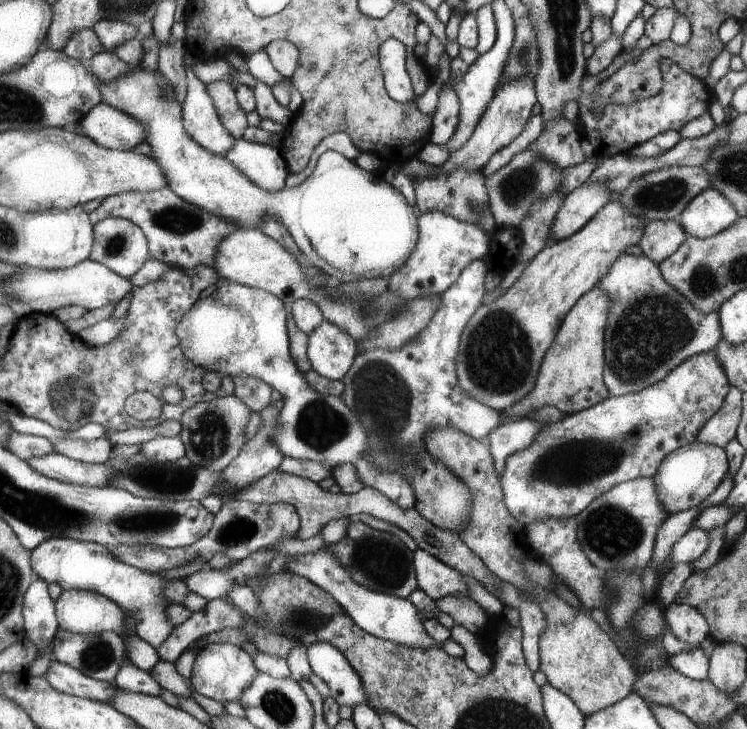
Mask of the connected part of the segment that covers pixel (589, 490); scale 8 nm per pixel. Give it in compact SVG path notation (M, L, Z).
M712 349L681 362L668 377L640 393L609 396L589 409L544 425L529 445L508 455L505 460L501 482L507 506L524 525L547 518L575 517L596 497L616 485L630 479L653 477L666 456L696 440L701 429L719 412L731 387L729 377Z

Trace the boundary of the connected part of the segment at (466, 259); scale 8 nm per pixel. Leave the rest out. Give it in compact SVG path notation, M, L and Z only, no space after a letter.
M428 211L419 218L419 240L405 265L388 279L388 289L411 301L423 295L444 294L457 282L466 266L489 254L491 236L480 226L465 223L444 211Z

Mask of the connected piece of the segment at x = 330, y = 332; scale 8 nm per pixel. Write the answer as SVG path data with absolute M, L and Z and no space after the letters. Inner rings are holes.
M322 321L308 335L307 355L320 376L341 380L356 360L357 339L336 323Z

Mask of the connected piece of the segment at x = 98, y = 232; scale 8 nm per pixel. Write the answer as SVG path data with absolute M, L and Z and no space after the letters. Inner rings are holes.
M108 217L94 225L93 250L89 259L102 263L116 274L129 279L150 259L149 241L145 231L131 220L120 217Z

